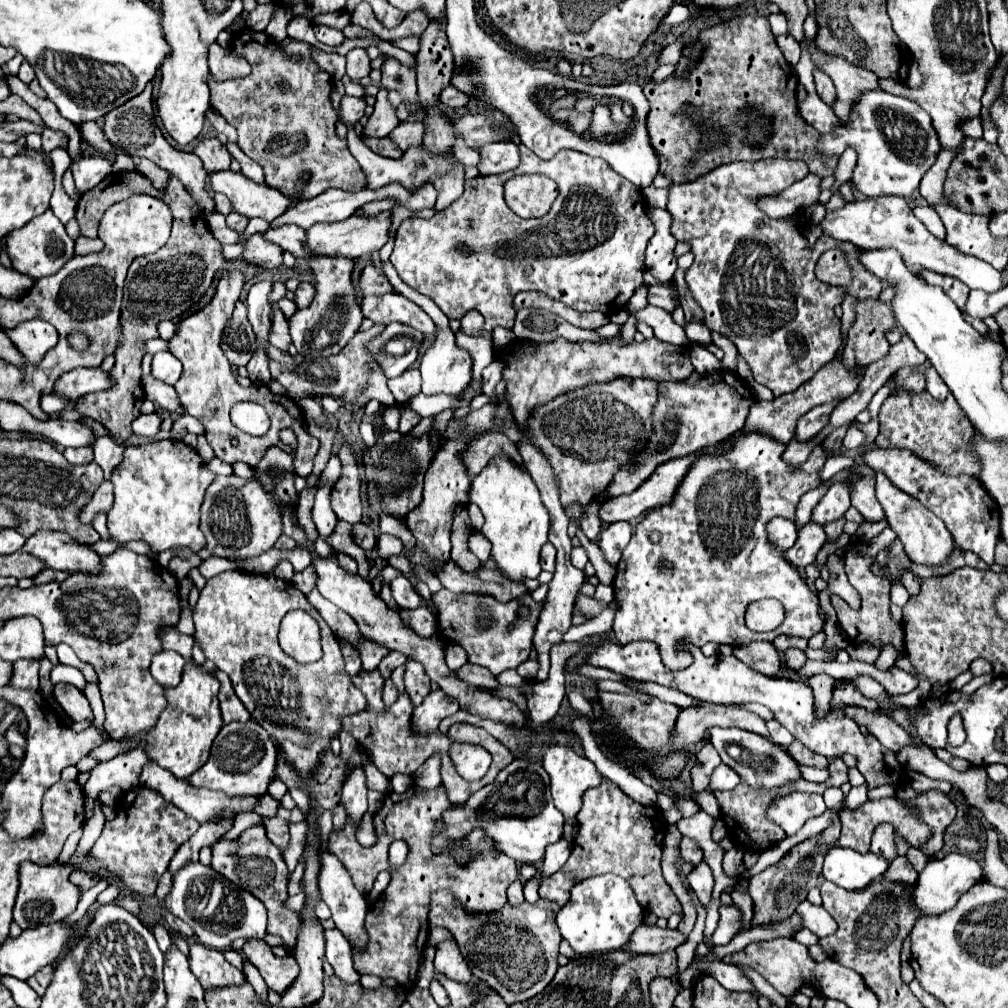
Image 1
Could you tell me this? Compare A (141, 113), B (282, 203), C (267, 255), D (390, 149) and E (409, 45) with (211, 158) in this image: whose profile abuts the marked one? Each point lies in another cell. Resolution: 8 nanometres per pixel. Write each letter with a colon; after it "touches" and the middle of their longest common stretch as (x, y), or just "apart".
A: touches (201, 163)
B: touches (219, 171)
C: apart
D: apart
E: apart

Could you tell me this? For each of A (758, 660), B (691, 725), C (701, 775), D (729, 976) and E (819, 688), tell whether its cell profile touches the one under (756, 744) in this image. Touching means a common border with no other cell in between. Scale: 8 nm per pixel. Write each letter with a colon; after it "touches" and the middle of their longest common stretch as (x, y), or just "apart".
A: apart
B: touches (737, 727)
C: touches (716, 751)
D: apart
E: apart

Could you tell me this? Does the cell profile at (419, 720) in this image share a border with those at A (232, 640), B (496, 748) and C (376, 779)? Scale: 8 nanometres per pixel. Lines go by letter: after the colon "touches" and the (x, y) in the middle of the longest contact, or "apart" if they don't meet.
A: apart
B: touches (415, 730)
C: apart

